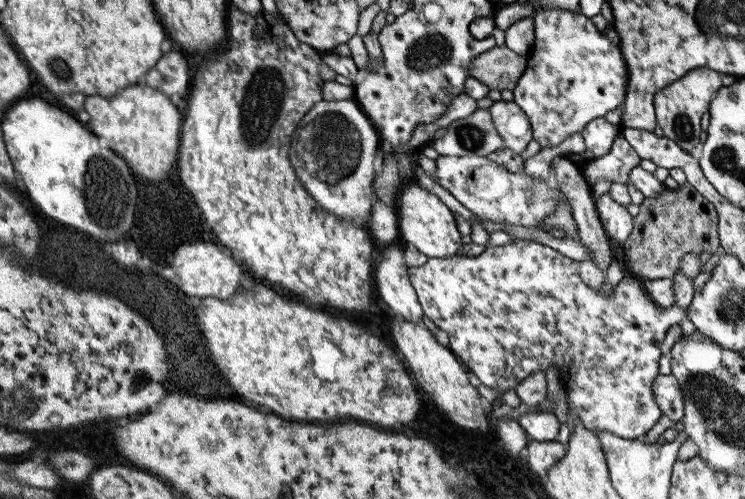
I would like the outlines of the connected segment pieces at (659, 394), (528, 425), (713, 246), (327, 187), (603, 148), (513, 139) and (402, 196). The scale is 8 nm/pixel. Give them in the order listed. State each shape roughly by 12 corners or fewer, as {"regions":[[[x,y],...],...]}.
{"regions":[[[670,372],[652,384],[656,404],[675,422],[684,418],[680,384]],[[528,411],[516,420],[529,439],[558,438],[561,423],[550,411]],[[687,182],[645,197],[627,272],[672,279],[721,246],[716,208]],[[355,100],[317,102],[290,147],[300,184],[365,227],[380,139]],[[605,117],[588,122],[581,132],[587,156],[607,155],[620,129]],[[512,100],[494,101],[493,123],[518,154],[532,140],[526,113]],[[418,180],[399,191],[400,238],[429,258],[462,249],[453,212]]]}

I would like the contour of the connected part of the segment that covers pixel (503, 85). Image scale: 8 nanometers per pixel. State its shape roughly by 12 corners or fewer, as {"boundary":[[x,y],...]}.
{"boundary":[[505,44],[472,59],[469,76],[490,90],[514,90],[528,57]]}

